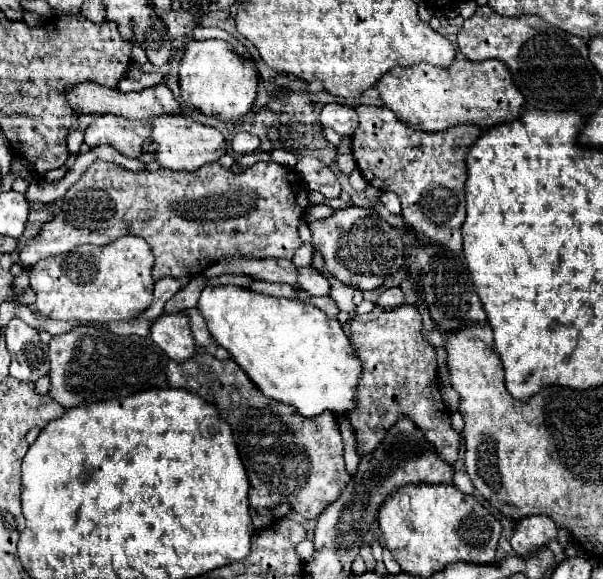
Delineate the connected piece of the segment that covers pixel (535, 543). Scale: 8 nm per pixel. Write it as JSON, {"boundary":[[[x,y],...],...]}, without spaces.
{"boundary":[[[526,516],[516,522],[512,532],[512,548],[518,556],[530,556],[556,538],[556,524],[548,516]]]}

